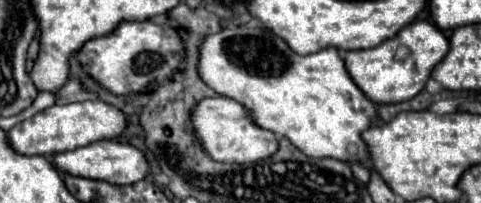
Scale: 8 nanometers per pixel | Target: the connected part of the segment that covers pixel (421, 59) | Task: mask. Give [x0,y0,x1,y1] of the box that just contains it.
[344,21,448,105]

